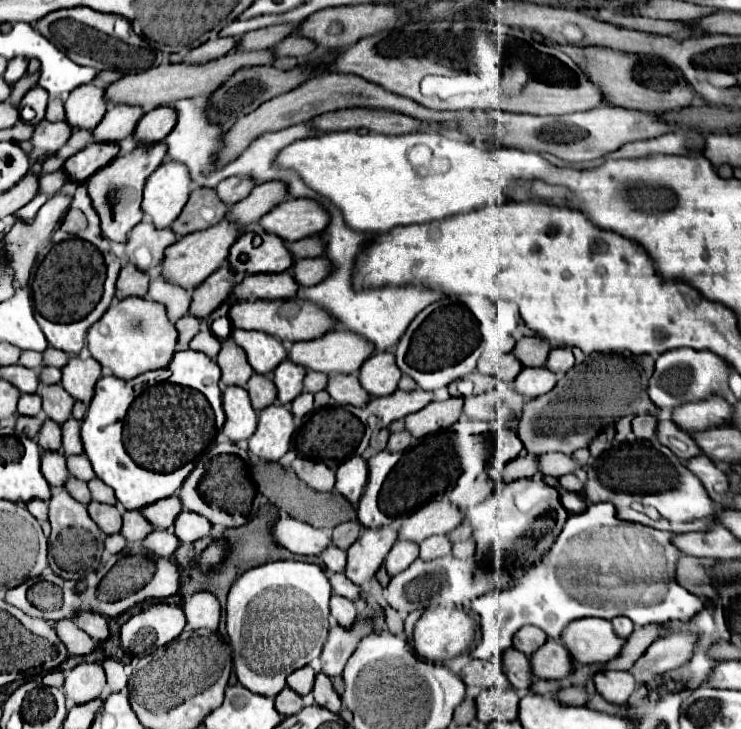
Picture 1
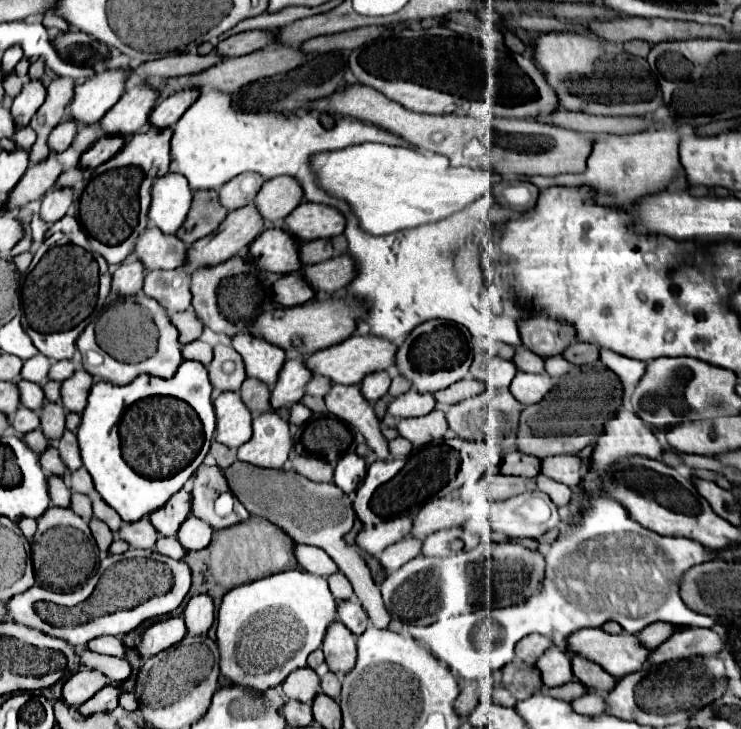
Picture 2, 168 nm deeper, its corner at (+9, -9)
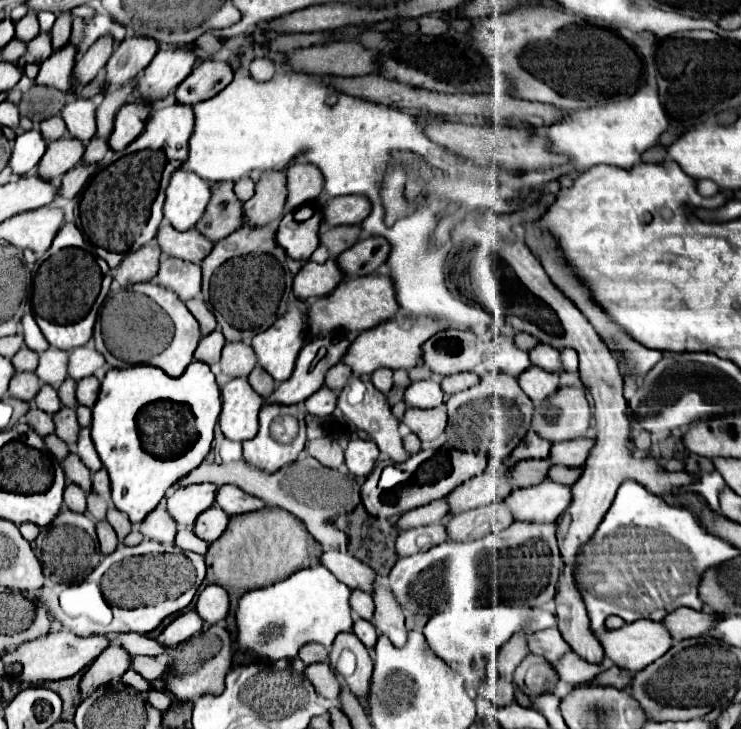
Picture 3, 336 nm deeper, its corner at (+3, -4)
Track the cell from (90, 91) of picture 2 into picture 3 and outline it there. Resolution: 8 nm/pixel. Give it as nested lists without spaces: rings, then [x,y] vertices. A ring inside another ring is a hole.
[[[147,36],[125,38],[107,62],[107,86],[119,86],[135,78],[153,60],[157,46],[157,40]]]

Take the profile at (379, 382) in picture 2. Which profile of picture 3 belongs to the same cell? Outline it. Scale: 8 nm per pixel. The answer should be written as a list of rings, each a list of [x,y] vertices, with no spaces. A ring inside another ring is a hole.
[[[379,368],[379,370],[375,370],[375,372],[371,374],[371,382],[373,382],[373,386],[375,386],[377,390],[389,392],[391,386],[393,386],[393,370],[389,370],[389,368]]]

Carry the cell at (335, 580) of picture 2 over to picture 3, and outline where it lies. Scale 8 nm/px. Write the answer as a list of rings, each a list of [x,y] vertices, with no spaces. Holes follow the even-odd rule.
[[[351,592],[351,608],[355,612],[355,616],[363,618],[363,620],[373,620],[375,614],[375,604],[373,598],[365,592]]]

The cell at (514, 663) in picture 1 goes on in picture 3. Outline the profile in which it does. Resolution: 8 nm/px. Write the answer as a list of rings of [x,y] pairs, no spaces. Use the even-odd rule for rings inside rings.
[[[529,654],[515,672],[515,684],[529,698],[555,690],[555,670],[541,656]]]

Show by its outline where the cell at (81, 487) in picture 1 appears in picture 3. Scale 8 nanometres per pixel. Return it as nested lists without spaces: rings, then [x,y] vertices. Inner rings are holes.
[[[89,492],[89,494],[87,494],[87,514],[89,514],[95,522],[105,520],[107,508],[109,508],[109,504],[107,504],[101,496],[95,496],[95,492]]]

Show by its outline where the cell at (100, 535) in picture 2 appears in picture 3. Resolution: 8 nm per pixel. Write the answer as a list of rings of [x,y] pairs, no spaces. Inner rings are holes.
[[[107,520],[97,524],[97,538],[99,538],[101,554],[111,554],[117,548],[117,534]]]

